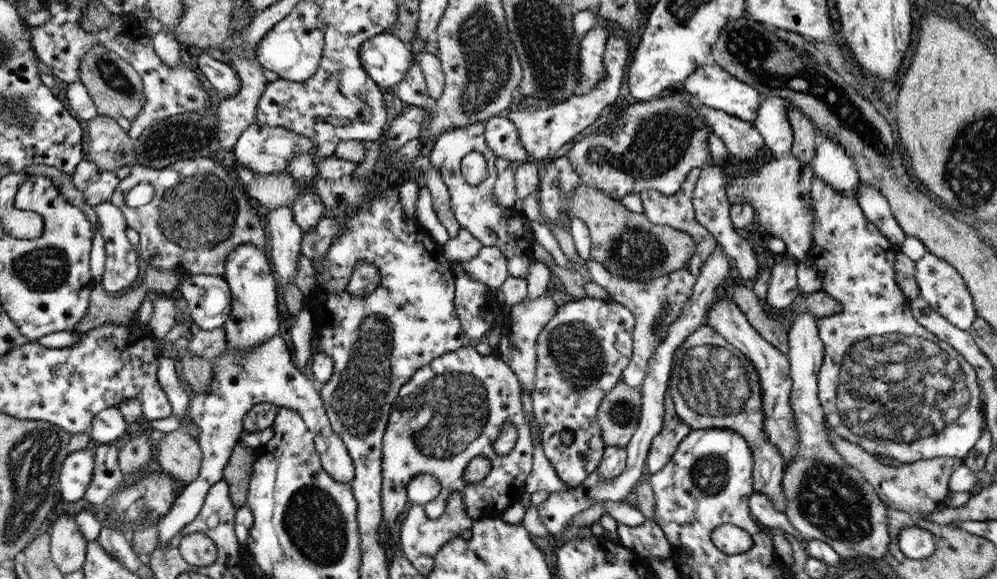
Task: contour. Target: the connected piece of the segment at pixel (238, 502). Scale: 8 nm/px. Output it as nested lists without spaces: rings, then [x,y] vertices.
[[[239,443],[233,448],[231,457],[224,467],[223,480],[228,483],[234,510],[247,505],[249,482],[258,451]]]

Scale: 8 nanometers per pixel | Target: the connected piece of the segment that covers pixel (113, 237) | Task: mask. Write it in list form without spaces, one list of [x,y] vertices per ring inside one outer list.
[[[110,201],[99,204],[94,210],[97,214],[98,227],[100,229],[100,234],[102,234],[107,254],[106,266],[104,266],[104,273],[101,281],[102,285],[104,285],[104,290],[109,294],[115,292],[129,294],[132,282],[143,273],[143,266],[138,258],[138,250],[134,245],[130,244],[126,236],[126,219],[122,211]]]

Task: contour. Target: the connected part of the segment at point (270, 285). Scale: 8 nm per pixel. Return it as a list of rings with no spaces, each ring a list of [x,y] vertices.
[[[240,245],[226,258],[226,279],[232,296],[232,310],[223,324],[227,348],[251,350],[253,346],[271,340],[278,334],[278,308],[276,308],[276,280],[268,266],[266,252],[254,245]]]

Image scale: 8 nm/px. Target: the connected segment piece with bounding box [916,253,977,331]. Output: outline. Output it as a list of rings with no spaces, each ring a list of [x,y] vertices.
[[[927,253],[923,258],[916,261],[916,270],[919,297],[928,302],[928,305],[932,306],[950,324],[960,330],[968,331],[973,325],[973,320],[977,317],[977,312],[974,308],[972,296],[960,273],[950,266],[948,262],[944,262],[944,260],[931,253]]]

